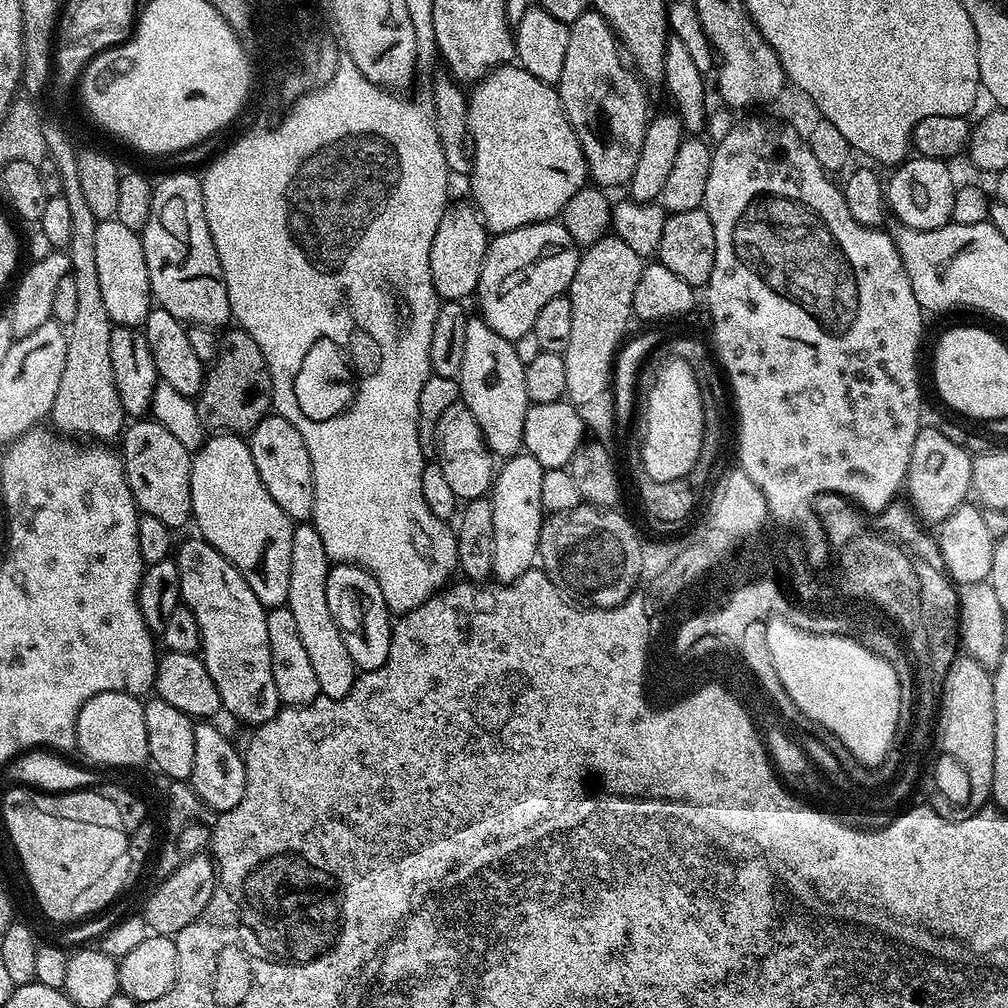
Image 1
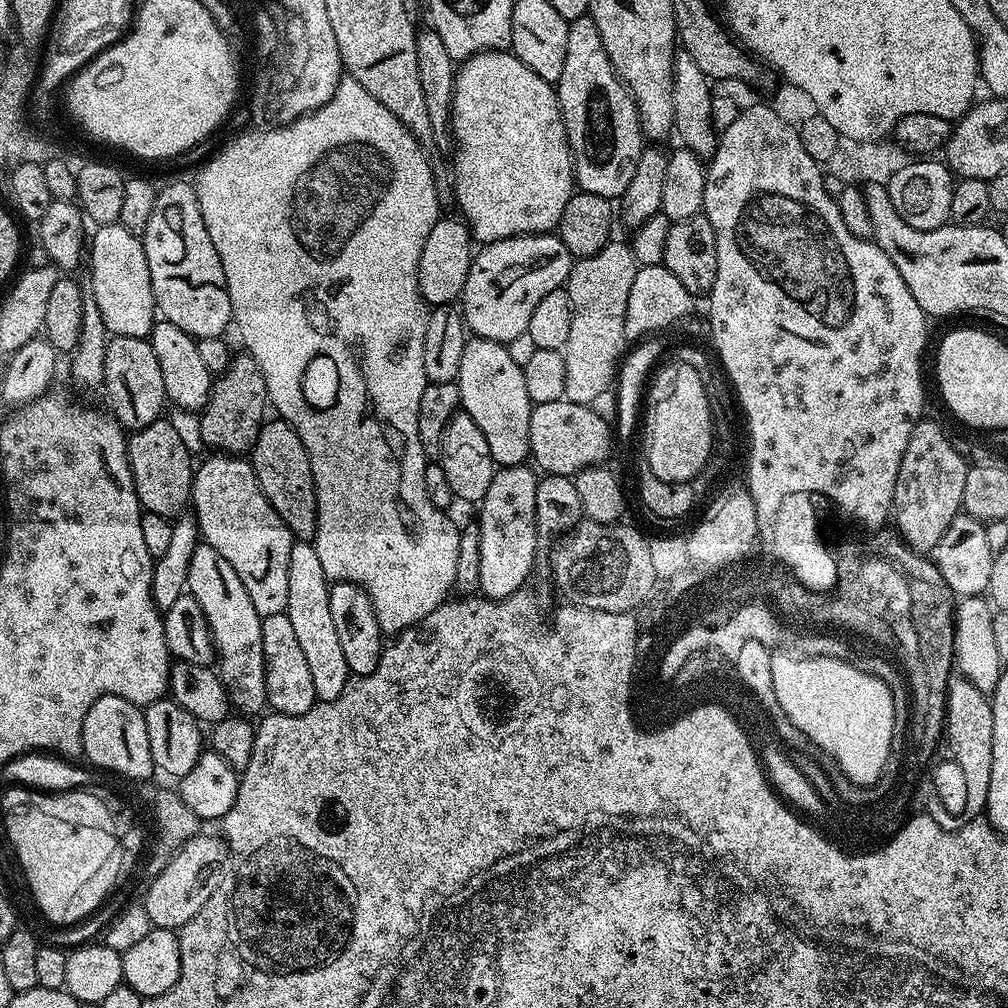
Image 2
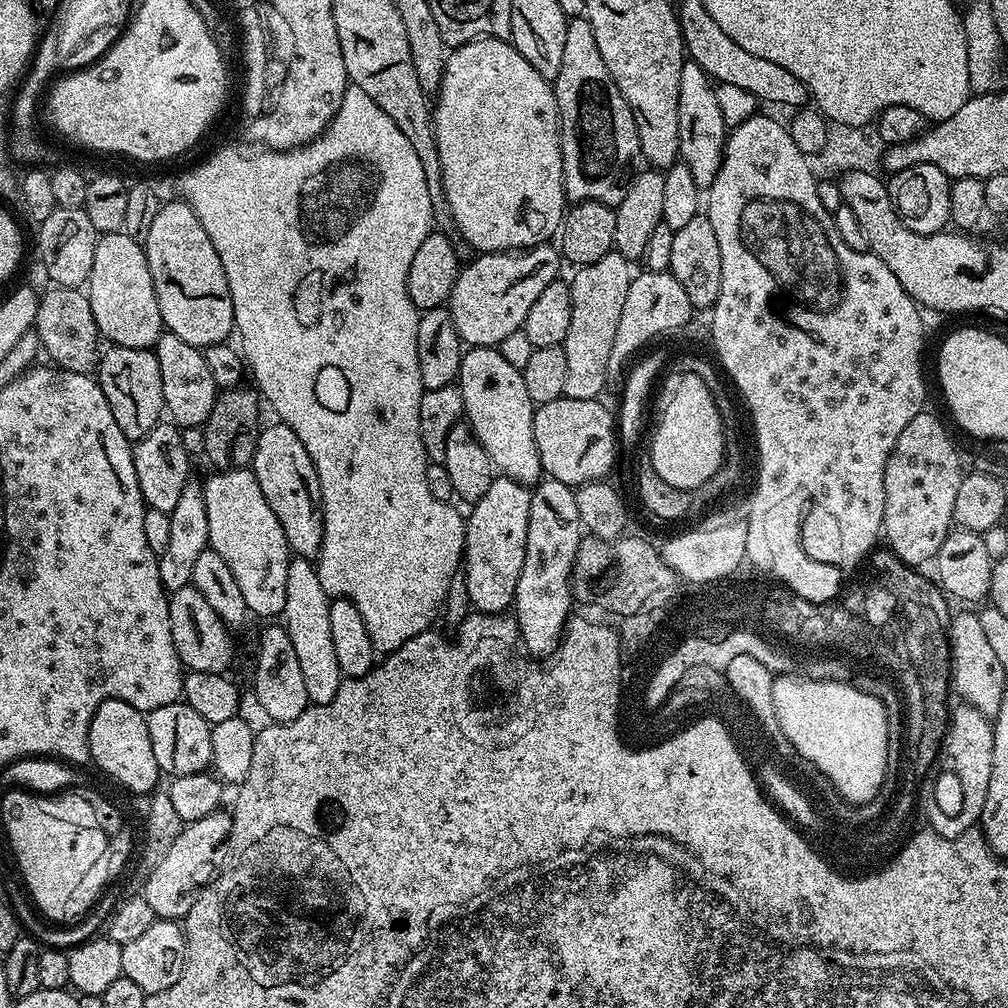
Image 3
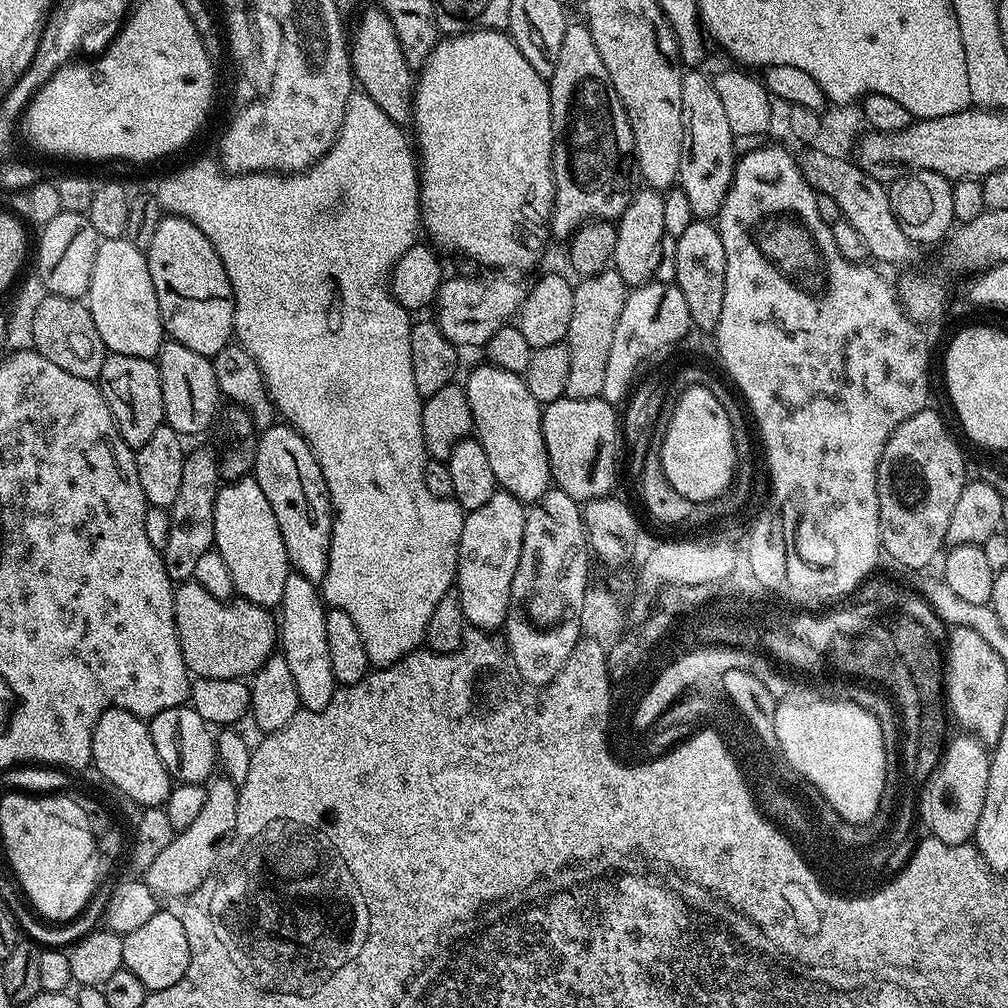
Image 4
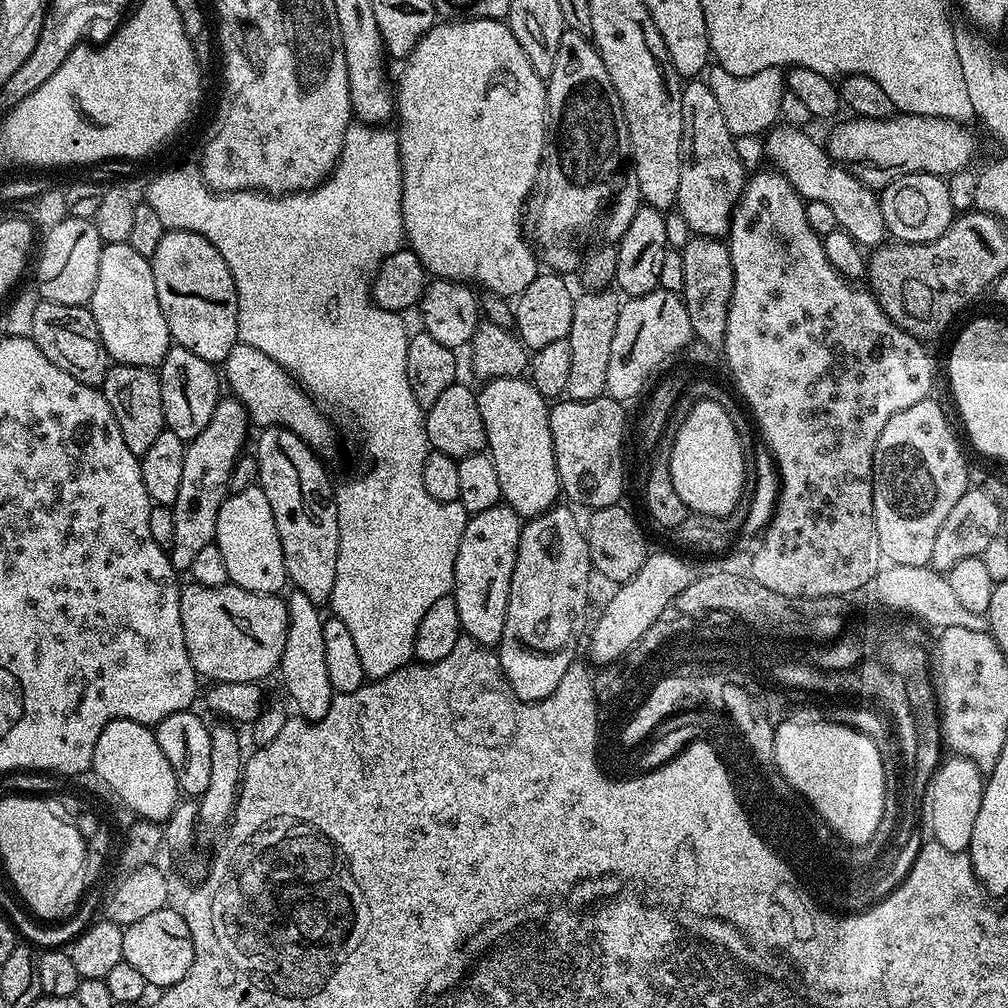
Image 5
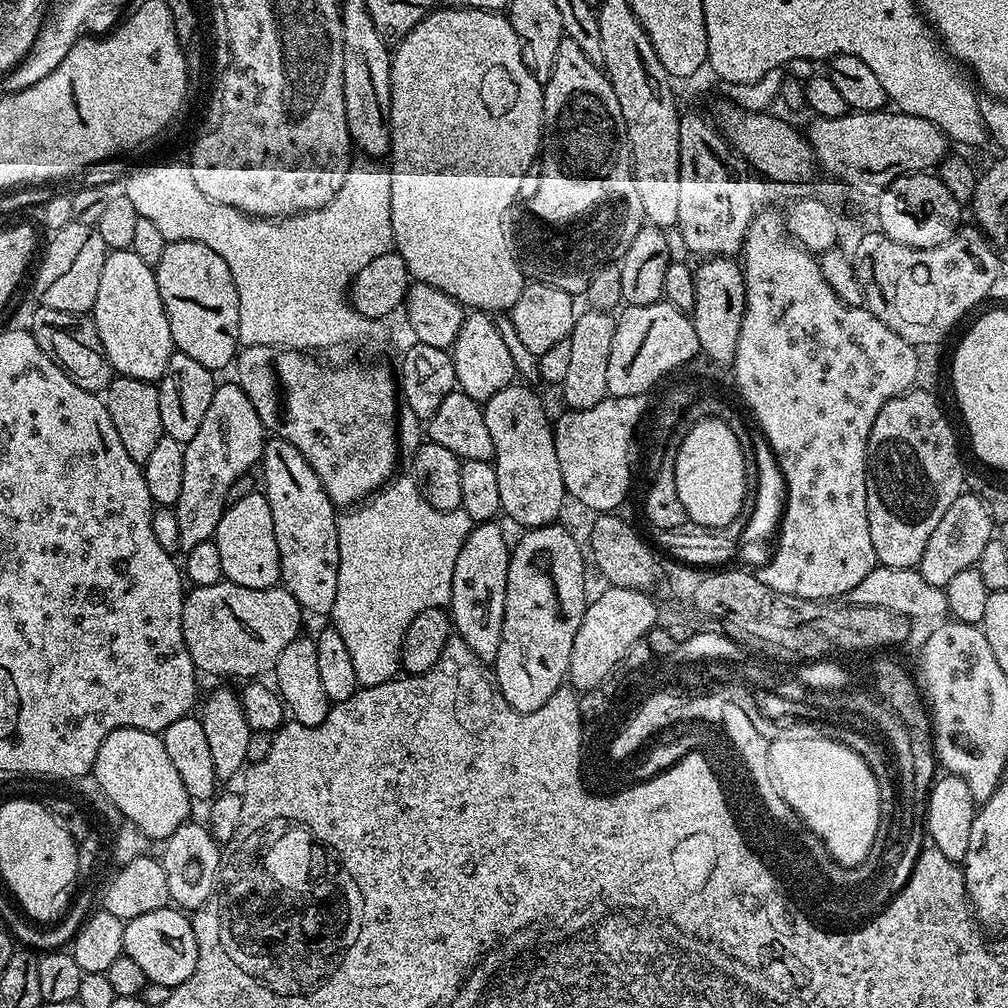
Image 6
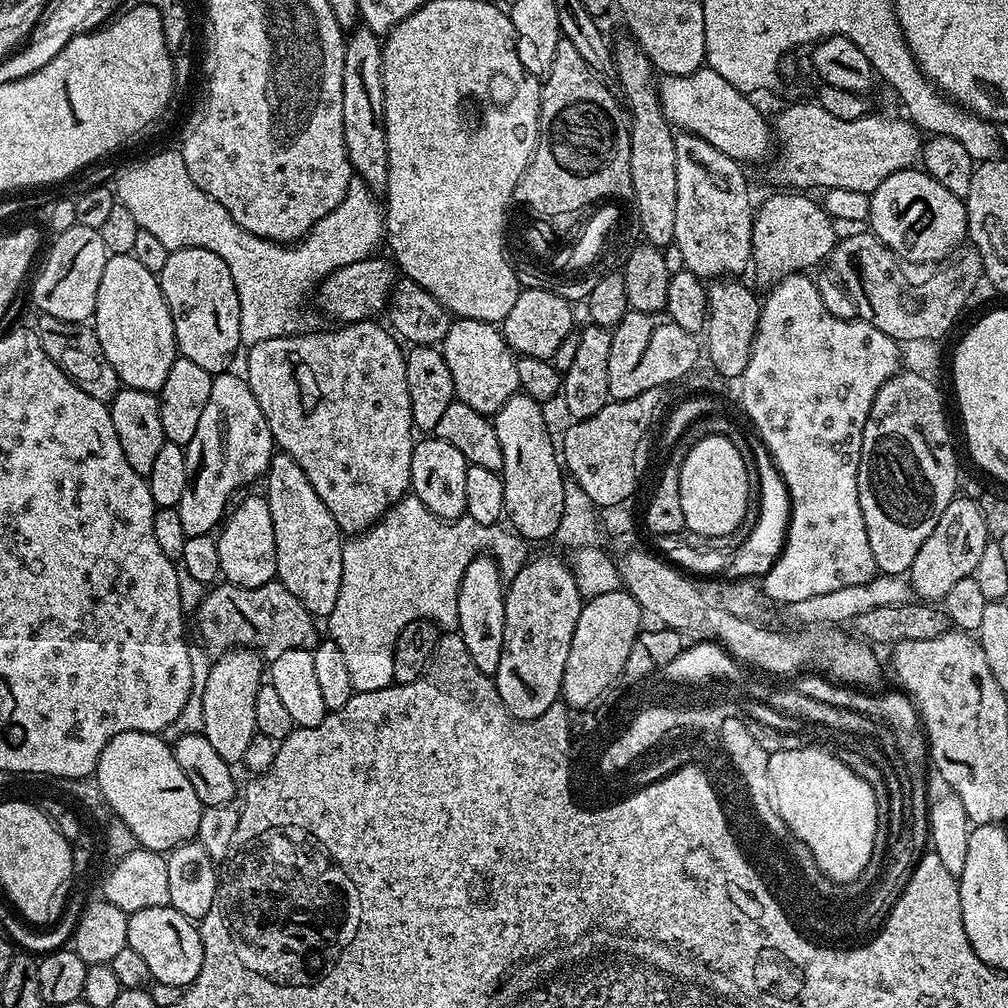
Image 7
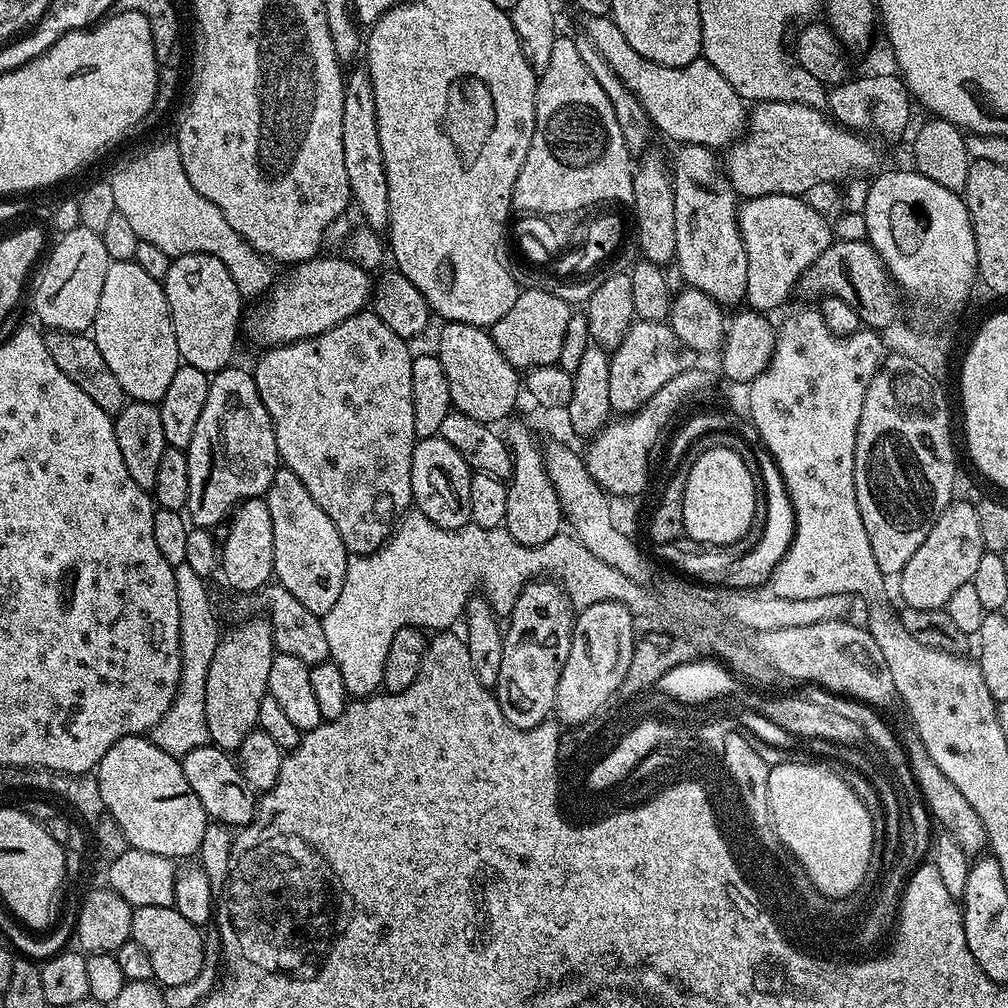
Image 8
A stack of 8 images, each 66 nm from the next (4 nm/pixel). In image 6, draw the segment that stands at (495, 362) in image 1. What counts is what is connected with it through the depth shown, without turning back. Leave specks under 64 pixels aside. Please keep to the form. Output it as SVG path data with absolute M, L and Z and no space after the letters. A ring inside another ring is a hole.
M513 382L506 385L502 390L498 390L498 394L491 396L489 400L483 401L484 417L486 418L486 426L490 429L490 438L494 438L494 463L496 465L496 473L498 474L498 498L500 499L500 511L506 517L509 516L516 524L521 524L521 529L541 528L547 524L557 523L561 519L560 511L564 508L564 500L566 501L566 493L564 483L562 482L562 466L558 466L558 450L554 450L554 424L548 420L548 412L544 409L544 404L531 392L531 387L525 386L520 382Z

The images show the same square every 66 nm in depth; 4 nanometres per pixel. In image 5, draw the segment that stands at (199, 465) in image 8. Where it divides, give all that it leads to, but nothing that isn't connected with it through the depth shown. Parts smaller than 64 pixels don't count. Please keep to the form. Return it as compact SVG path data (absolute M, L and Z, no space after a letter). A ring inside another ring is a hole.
M221 398L214 406L210 422L206 422L206 430L202 430L198 438L187 441L182 462L182 483L178 485L178 498L170 506L174 518L170 555L177 573L187 573L196 555L215 541L218 510L224 497L229 495L232 471L237 458L245 451L248 428L248 411L234 398Z

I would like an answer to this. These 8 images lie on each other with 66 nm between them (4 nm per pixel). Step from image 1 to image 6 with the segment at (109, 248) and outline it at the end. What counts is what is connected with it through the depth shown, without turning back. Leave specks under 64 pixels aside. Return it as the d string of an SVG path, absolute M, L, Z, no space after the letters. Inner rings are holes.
M131 250L109 251L102 266L102 278L98 281L98 298L90 315L96 323L98 338L102 338L106 358L112 363L113 373L160 381L174 345L153 265L142 262L142 258Z

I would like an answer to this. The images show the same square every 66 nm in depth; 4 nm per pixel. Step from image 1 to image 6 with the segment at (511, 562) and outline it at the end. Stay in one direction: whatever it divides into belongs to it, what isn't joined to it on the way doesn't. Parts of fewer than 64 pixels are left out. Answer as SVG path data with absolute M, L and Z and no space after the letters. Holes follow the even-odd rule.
M480 522L473 527L467 542L458 554L458 562L454 562L454 578L452 579L452 599L450 615L455 635L462 637L466 646L474 650L474 654L482 661L495 661L498 646L502 638L502 618L504 617L504 599L506 598L506 574L508 573L508 557L510 544L504 541L504 532L496 522Z

